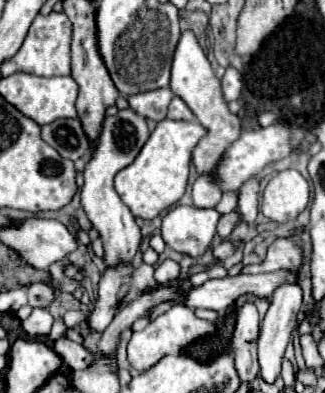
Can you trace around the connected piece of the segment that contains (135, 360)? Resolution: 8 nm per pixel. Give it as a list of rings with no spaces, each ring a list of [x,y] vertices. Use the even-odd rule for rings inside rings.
[[[175,305],[167,313],[159,315],[157,319],[153,319],[143,331],[133,333],[133,337],[131,337],[129,345],[127,345],[129,363],[137,371],[147,371],[161,357],[165,357],[165,355],[177,355],[183,347],[187,347],[189,343],[193,343],[193,341],[197,341],[203,335],[209,335],[213,331],[215,331],[215,325],[209,323],[209,321],[203,321],[203,319],[195,317],[195,313],[187,305]]]

